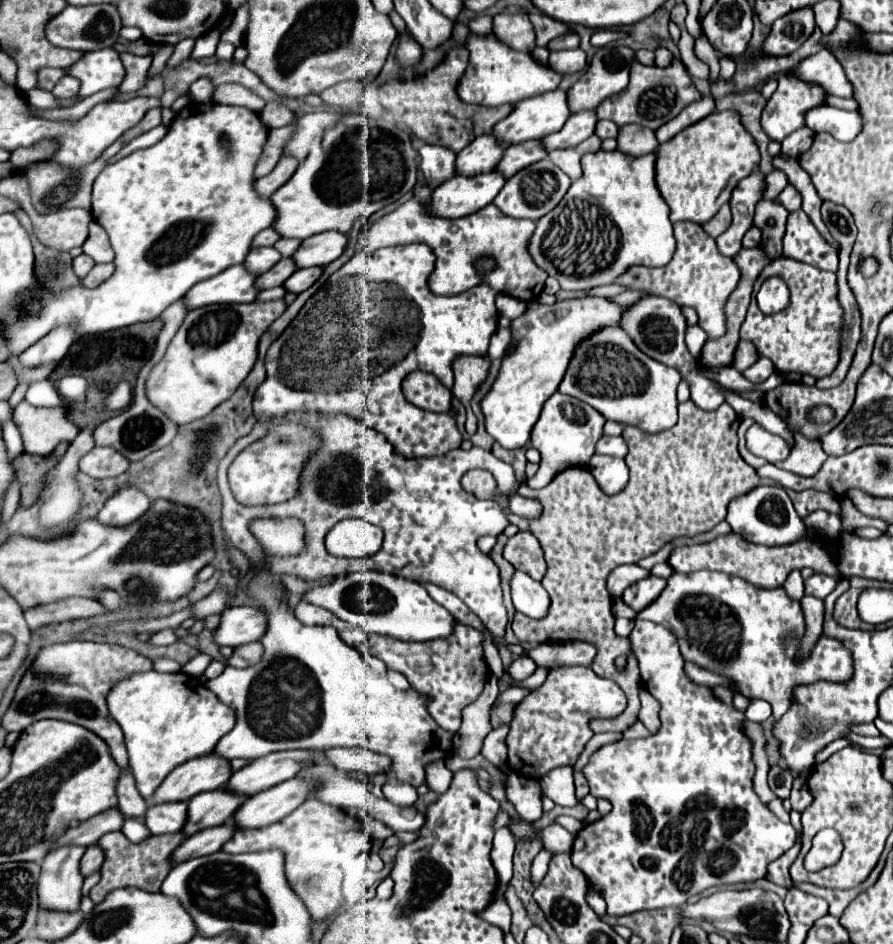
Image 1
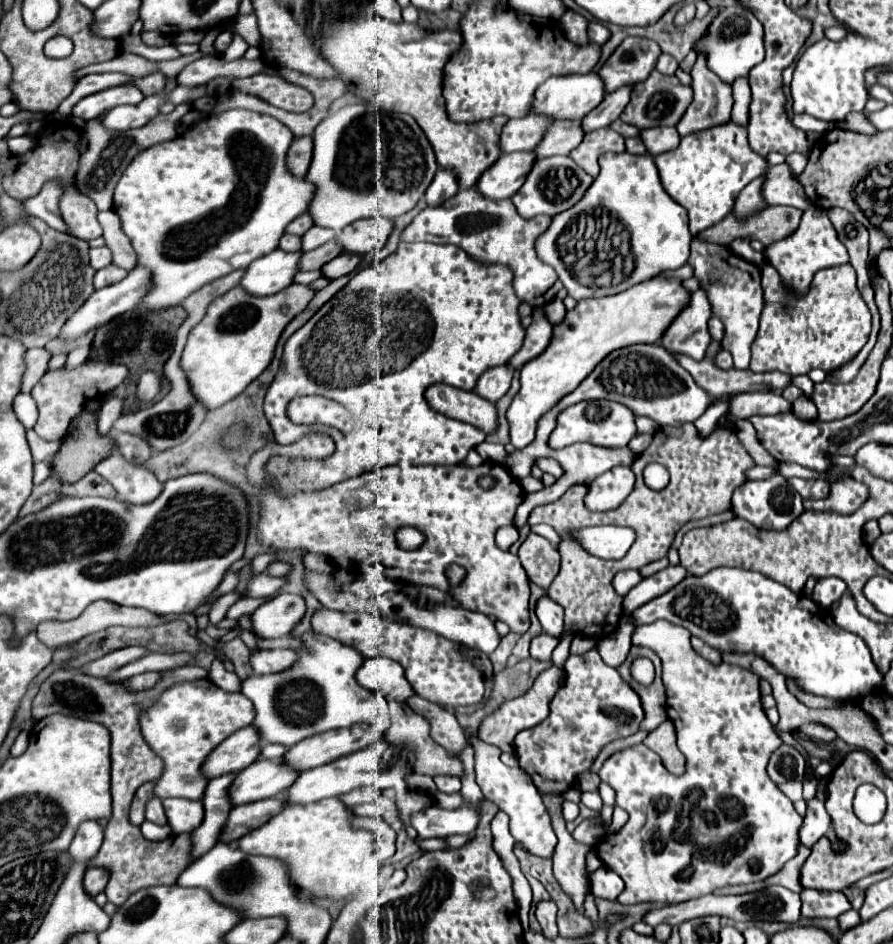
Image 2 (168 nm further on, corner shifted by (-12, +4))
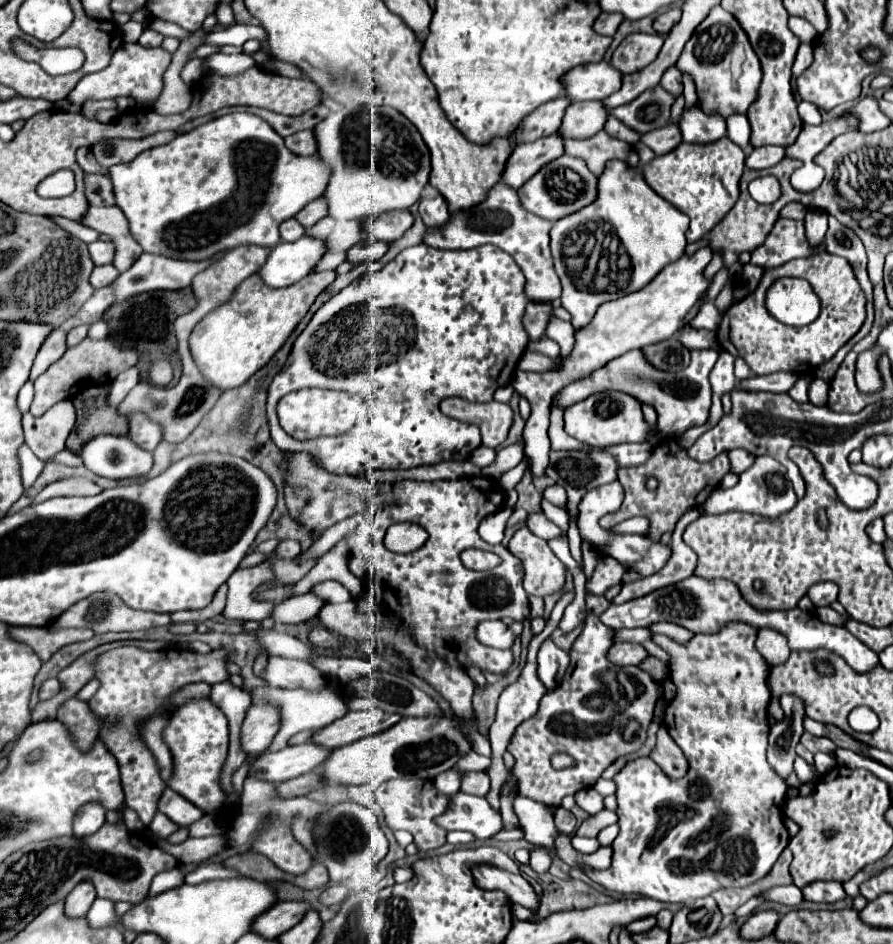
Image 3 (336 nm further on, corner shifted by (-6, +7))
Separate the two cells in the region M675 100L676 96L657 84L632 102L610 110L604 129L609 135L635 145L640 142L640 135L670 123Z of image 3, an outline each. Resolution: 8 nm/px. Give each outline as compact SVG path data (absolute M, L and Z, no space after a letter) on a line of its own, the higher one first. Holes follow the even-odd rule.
M657 84L638 95L632 102L610 110L609 114L630 130L642 135L670 123L671 107L675 100L676 96Z
M610 114L604 124L604 129L609 135L623 139L623 142L628 142L628 144L635 145L635 143L640 142L638 132L630 130L623 122L615 119L615 117Z

